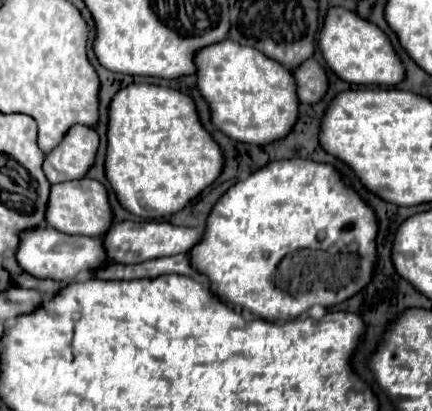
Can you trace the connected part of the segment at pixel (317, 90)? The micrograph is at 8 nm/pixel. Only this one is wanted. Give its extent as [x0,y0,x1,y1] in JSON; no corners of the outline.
[291,59,327,103]

